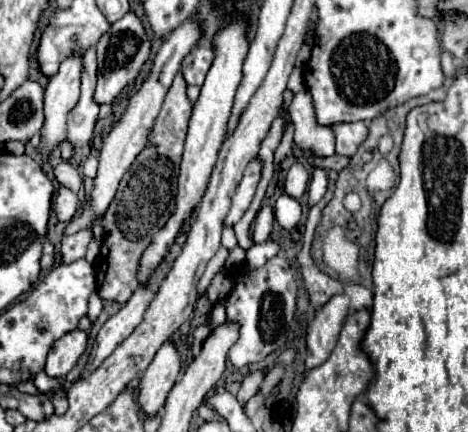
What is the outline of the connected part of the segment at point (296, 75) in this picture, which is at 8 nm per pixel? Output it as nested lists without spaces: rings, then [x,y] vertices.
[[[295,67],[293,73],[289,75],[289,83],[287,83],[287,87],[289,87],[293,93],[305,89],[305,83],[303,83],[303,71],[301,71],[299,67]]]

